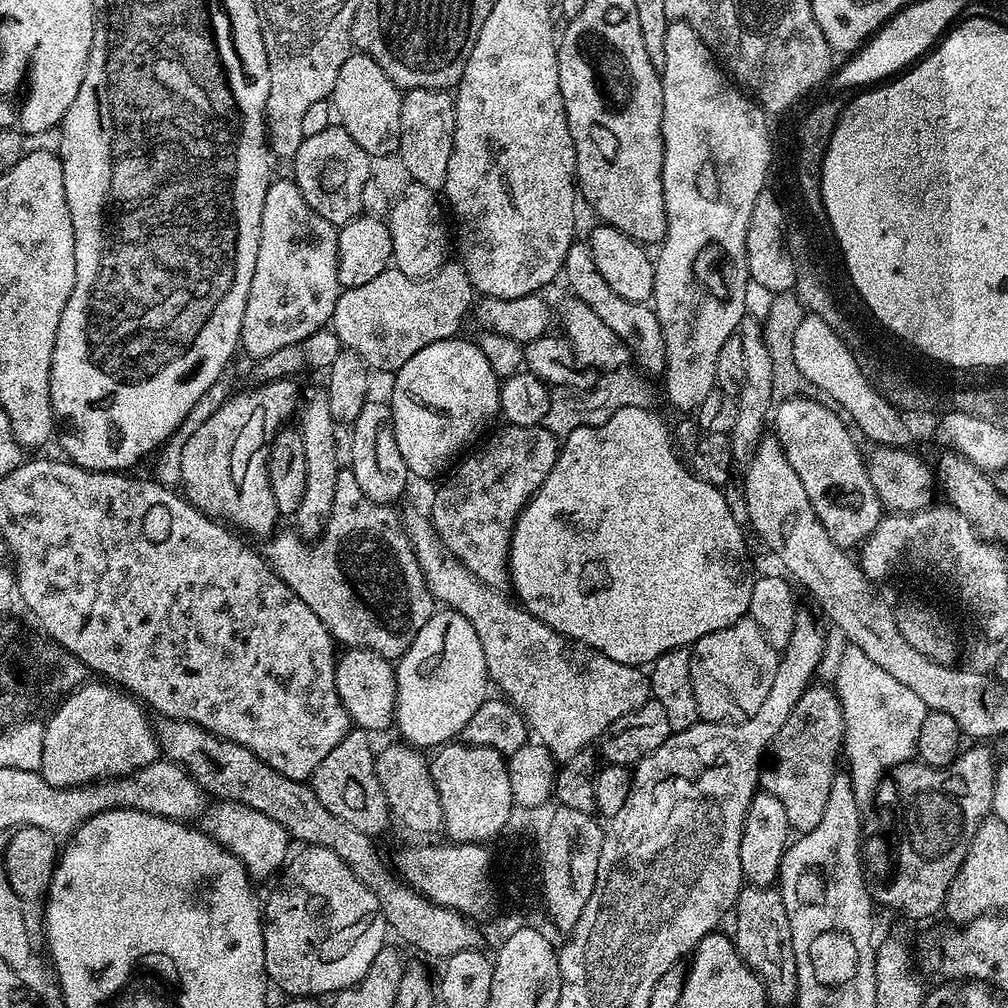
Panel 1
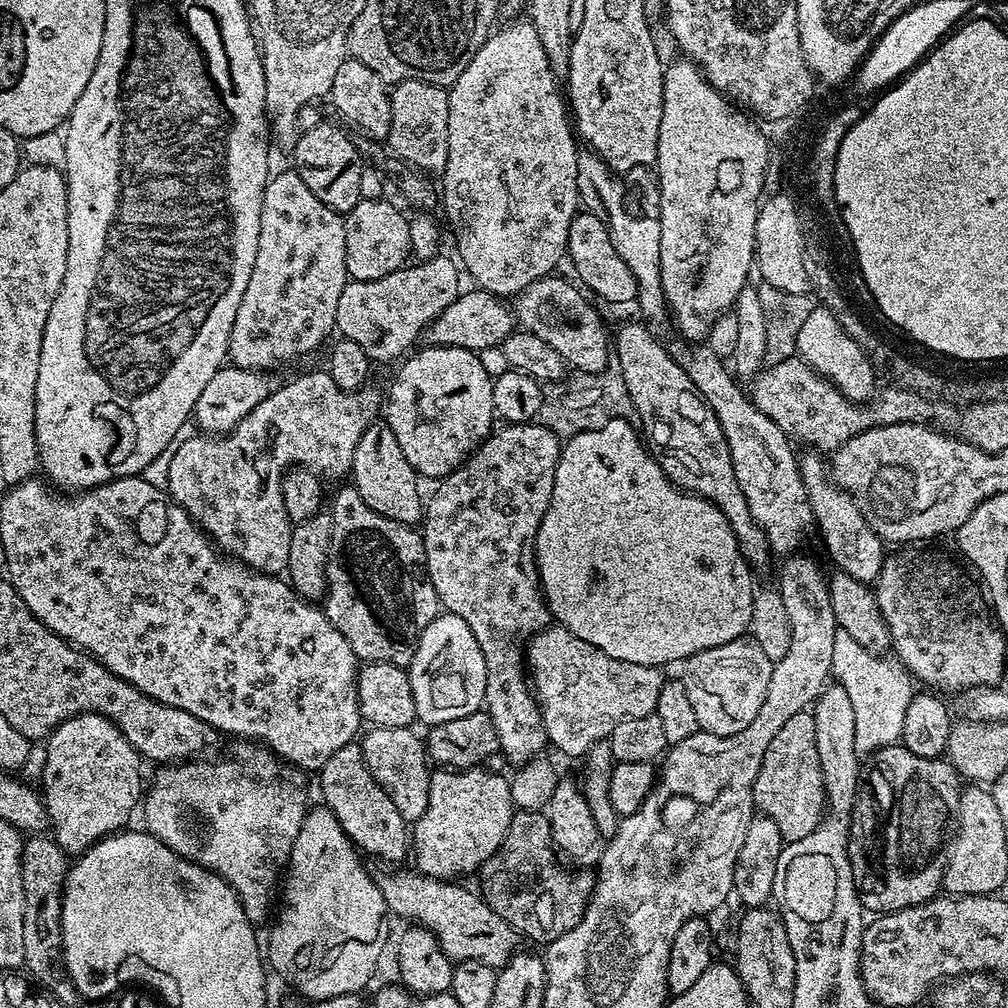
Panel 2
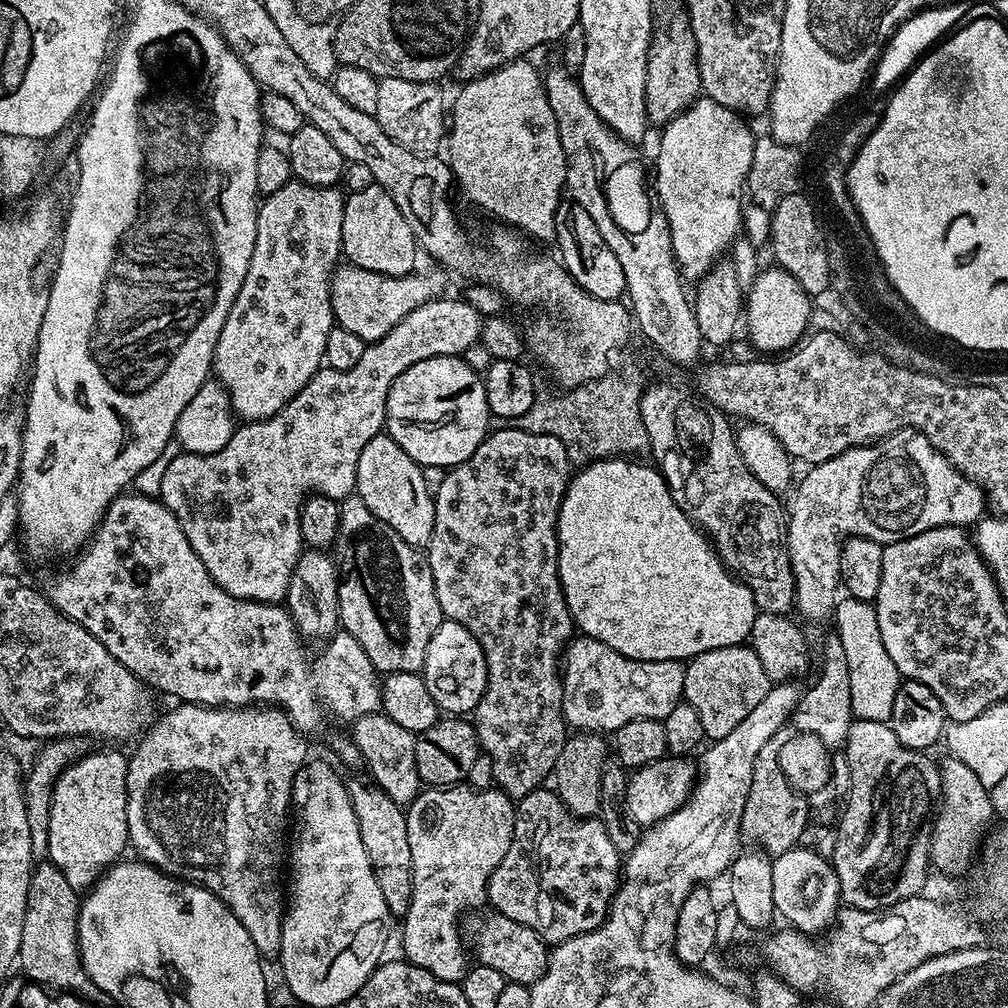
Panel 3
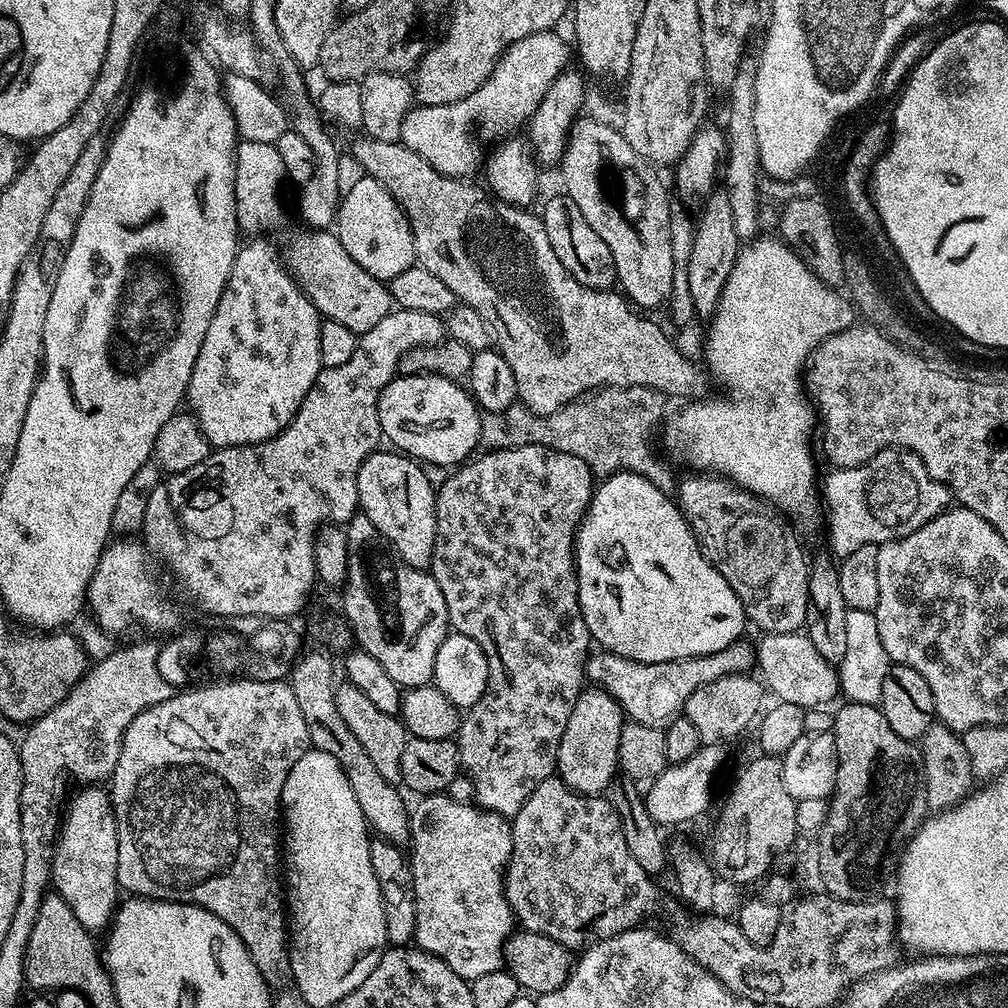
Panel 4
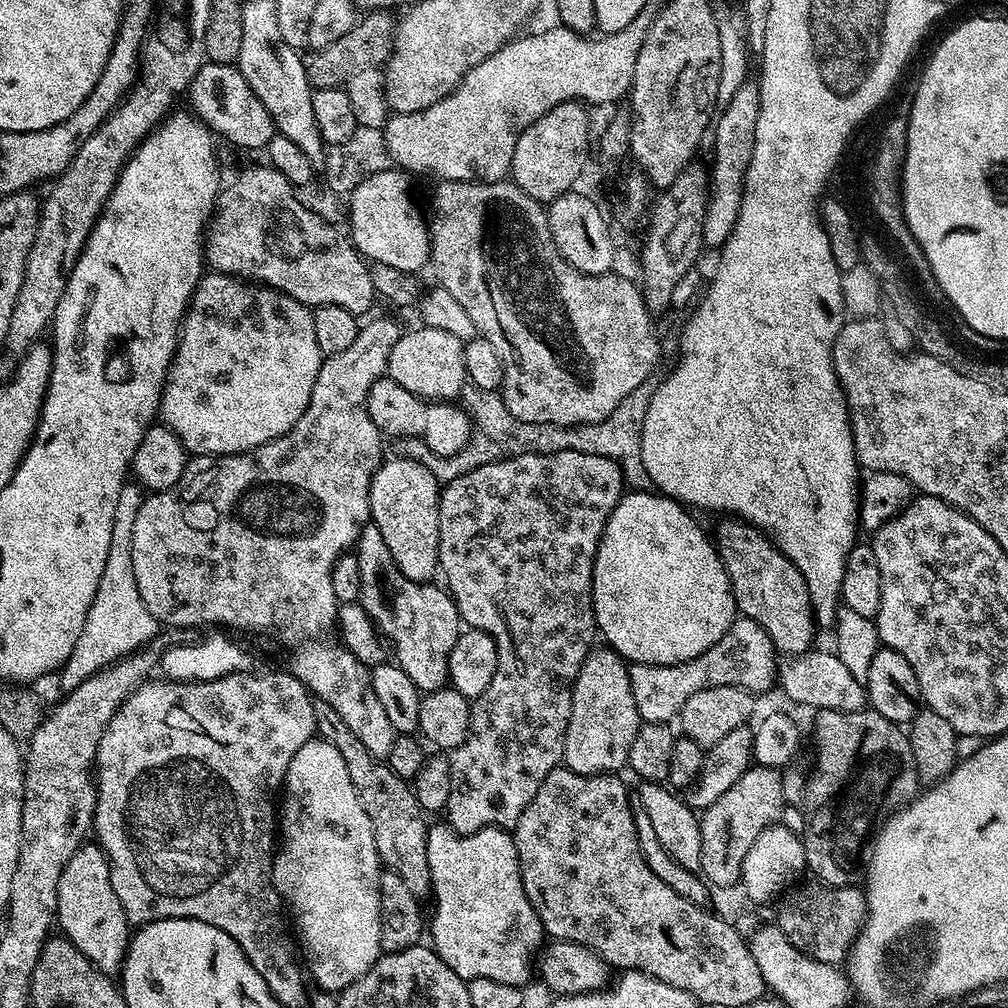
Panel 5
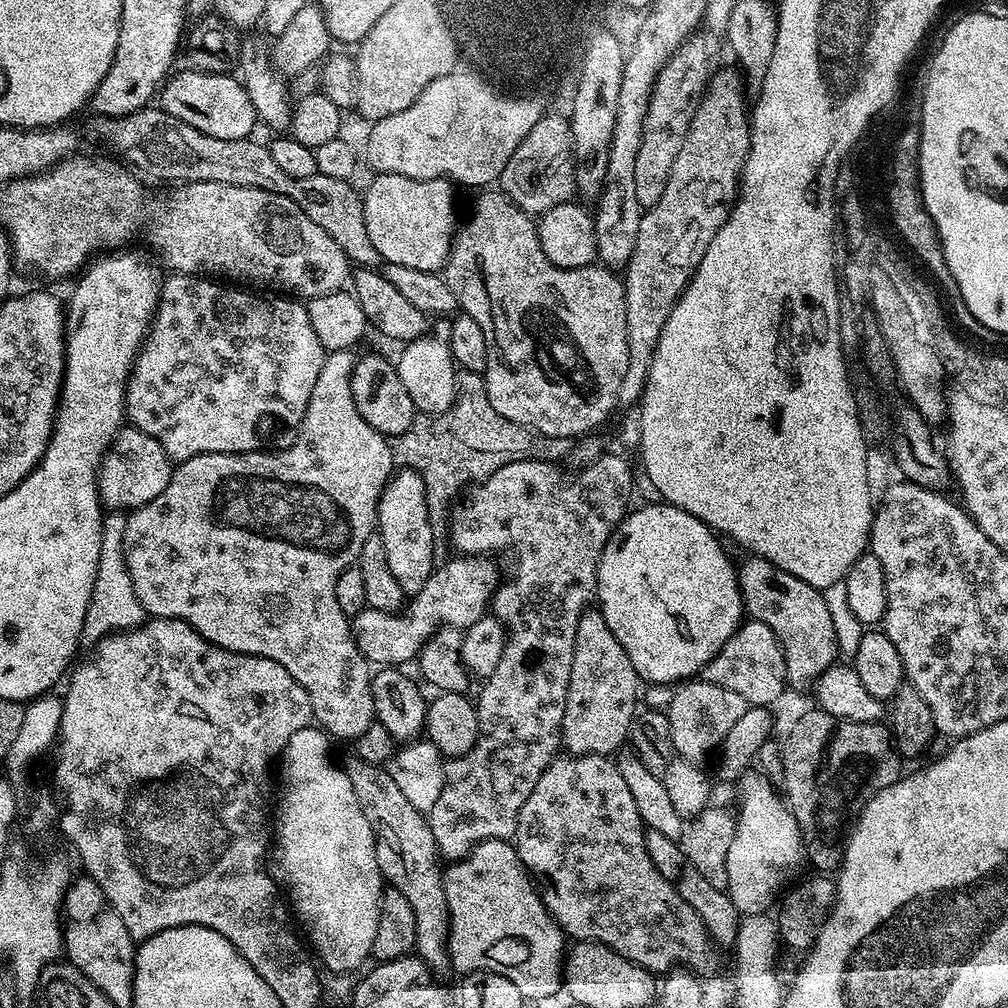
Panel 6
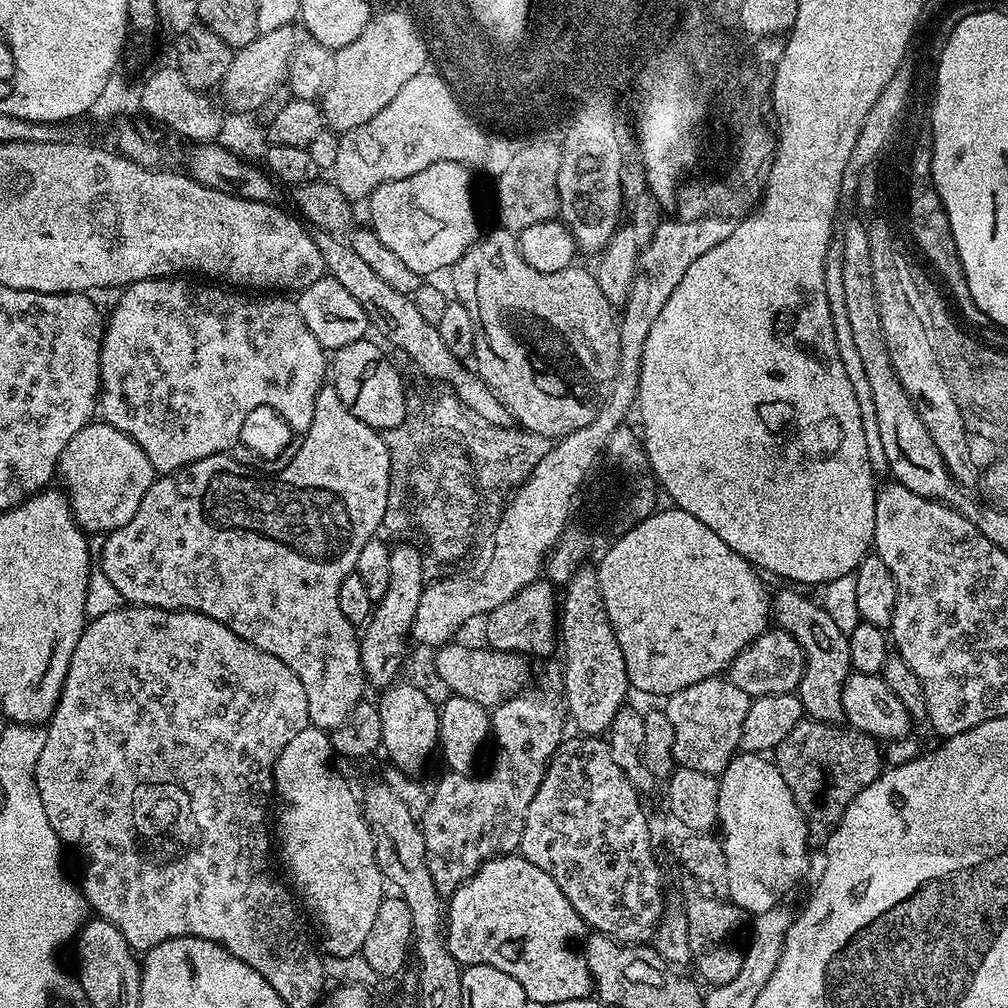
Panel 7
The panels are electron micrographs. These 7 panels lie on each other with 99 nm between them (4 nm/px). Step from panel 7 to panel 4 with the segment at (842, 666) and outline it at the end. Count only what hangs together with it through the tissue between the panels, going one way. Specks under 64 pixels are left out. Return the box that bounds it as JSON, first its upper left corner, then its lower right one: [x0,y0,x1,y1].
[678,474,810,633]

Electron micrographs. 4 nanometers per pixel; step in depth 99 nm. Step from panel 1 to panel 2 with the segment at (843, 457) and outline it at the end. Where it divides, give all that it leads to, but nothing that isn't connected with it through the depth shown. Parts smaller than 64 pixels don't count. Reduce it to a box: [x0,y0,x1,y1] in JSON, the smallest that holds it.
[799,454,886,585]

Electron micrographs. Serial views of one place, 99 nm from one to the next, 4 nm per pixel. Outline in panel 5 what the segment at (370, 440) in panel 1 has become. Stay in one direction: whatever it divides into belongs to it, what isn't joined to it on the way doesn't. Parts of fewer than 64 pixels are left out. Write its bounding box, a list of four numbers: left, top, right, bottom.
[370,459,441,584]

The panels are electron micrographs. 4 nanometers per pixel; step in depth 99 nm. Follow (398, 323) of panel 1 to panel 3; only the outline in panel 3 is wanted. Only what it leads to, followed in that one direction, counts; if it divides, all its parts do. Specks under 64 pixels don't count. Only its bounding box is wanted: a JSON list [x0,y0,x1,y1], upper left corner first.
[331,263,449,342]

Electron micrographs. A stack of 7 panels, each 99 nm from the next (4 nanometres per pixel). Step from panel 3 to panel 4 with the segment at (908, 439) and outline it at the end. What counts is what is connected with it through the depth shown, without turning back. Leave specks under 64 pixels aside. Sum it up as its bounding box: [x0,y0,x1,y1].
[822,446,950,558]

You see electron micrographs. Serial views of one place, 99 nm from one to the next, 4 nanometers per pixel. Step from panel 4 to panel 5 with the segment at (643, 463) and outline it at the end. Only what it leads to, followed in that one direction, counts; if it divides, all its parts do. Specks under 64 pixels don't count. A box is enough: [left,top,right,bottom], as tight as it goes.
[515,375,660,491]

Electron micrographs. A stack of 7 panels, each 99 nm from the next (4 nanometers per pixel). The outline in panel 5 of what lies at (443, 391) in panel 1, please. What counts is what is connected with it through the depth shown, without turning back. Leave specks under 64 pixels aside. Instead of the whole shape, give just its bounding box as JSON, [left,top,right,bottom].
[368,378,472,456]

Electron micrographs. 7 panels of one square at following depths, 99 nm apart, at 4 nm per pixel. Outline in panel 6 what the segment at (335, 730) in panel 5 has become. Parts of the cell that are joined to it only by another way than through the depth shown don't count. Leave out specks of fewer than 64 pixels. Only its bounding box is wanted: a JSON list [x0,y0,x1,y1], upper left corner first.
[342,754,452,977]

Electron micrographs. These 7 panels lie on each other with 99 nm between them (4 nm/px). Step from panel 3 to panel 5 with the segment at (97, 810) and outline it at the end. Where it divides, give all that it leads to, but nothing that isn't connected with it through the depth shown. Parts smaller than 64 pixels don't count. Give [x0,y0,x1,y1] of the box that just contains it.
[55,843,130,977]

